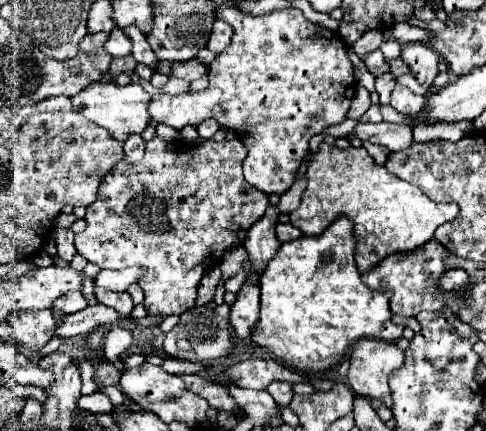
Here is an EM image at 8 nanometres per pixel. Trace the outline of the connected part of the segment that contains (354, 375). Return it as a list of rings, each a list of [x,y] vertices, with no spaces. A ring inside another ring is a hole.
[[[360,339],[352,347],[348,385],[354,391],[354,395],[360,395],[360,397],[364,397],[368,401],[378,399],[386,407],[392,407],[392,397],[390,397],[390,387],[388,387],[388,375],[394,369],[400,369],[400,365],[404,365],[404,351],[400,351],[394,343],[380,341],[380,339]]]

